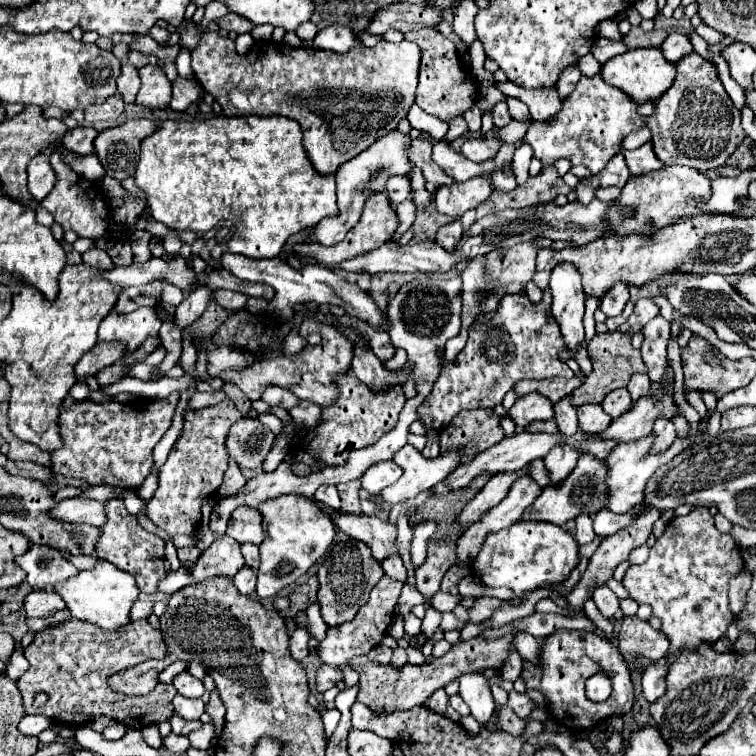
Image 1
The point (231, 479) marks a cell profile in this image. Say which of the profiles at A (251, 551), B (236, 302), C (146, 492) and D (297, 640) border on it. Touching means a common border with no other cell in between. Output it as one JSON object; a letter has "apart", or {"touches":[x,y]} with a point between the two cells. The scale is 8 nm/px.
{"A":"apart","B":"apart","C":"apart","D":"apart"}

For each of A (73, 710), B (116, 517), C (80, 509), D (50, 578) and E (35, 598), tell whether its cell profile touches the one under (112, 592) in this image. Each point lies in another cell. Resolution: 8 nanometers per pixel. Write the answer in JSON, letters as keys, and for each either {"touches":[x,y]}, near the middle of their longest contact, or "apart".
{"A":{"touches":[98,626]},"B":{"touches":[122,570]},"C":"apart","D":{"touches":[66,578]},"E":{"touches":[61,598]}}

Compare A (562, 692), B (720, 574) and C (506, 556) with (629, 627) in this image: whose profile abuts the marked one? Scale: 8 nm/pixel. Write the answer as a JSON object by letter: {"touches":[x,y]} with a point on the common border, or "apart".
{"A":{"touches":[620,652]},"B":{"touches":[667,650]},"C":"apart"}

